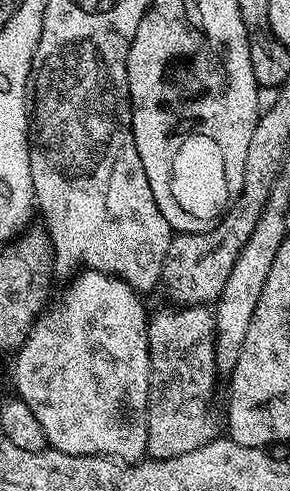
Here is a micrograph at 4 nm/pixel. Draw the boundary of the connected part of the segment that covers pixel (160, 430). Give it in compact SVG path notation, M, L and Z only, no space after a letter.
M207 306L160 310L148 320L148 448L153 458L173 458L194 452L217 437L212 397L216 394L216 316Z

